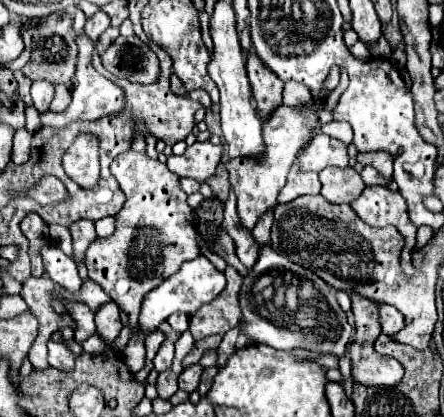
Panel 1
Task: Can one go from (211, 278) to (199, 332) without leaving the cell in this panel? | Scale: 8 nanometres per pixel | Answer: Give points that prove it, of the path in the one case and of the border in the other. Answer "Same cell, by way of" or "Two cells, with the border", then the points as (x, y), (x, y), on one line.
Two cells, with the border (189, 317), (195, 314), (202, 306), (213, 302), (214, 298), (217, 298), (222, 293), (227, 284), (224, 273)

